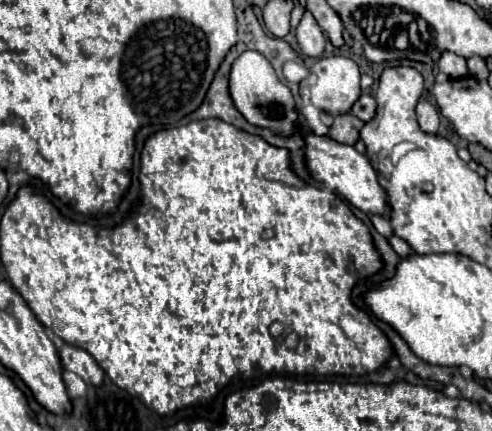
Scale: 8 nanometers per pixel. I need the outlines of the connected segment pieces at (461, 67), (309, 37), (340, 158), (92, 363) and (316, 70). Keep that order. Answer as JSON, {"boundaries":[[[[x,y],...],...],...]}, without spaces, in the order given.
{"boundaries":[[[[442,52],[440,60],[438,60],[438,68],[440,68],[440,72],[444,72],[450,78],[460,78],[460,76],[468,74],[466,60],[462,56],[456,56],[454,52]]],[[[310,12],[304,14],[300,26],[296,28],[296,38],[298,38],[300,50],[308,58],[318,58],[324,52],[324,46],[326,46],[324,32],[322,32],[322,28],[318,26],[318,22],[314,20],[314,16]]],[[[306,134],[304,142],[306,142],[308,170],[316,180],[324,182],[330,190],[338,190],[338,194],[342,194],[358,210],[362,210],[366,214],[378,214],[378,216],[390,220],[390,206],[388,206],[386,192],[378,184],[378,174],[364,154],[356,152],[354,146],[334,142],[328,136],[320,138],[316,134]]],[[[64,344],[60,350],[62,366],[74,374],[78,374],[86,384],[92,386],[102,386],[104,384],[104,370],[98,366],[98,362],[82,348]]],[[[346,56],[316,60],[304,84],[310,88],[310,102],[330,116],[350,112],[362,94],[358,64]]]]}

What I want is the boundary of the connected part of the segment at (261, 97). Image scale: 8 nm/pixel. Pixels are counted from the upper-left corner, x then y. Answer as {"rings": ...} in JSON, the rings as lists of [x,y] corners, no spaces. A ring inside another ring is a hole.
{"rings":[[[248,50],[234,62],[232,72],[230,72],[230,94],[232,94],[236,108],[244,114],[244,118],[250,124],[270,128],[278,134],[298,132],[298,126],[296,126],[298,116],[296,116],[296,110],[294,110],[292,92],[290,92],[288,86],[284,86],[278,80],[272,64],[260,52]]]}

